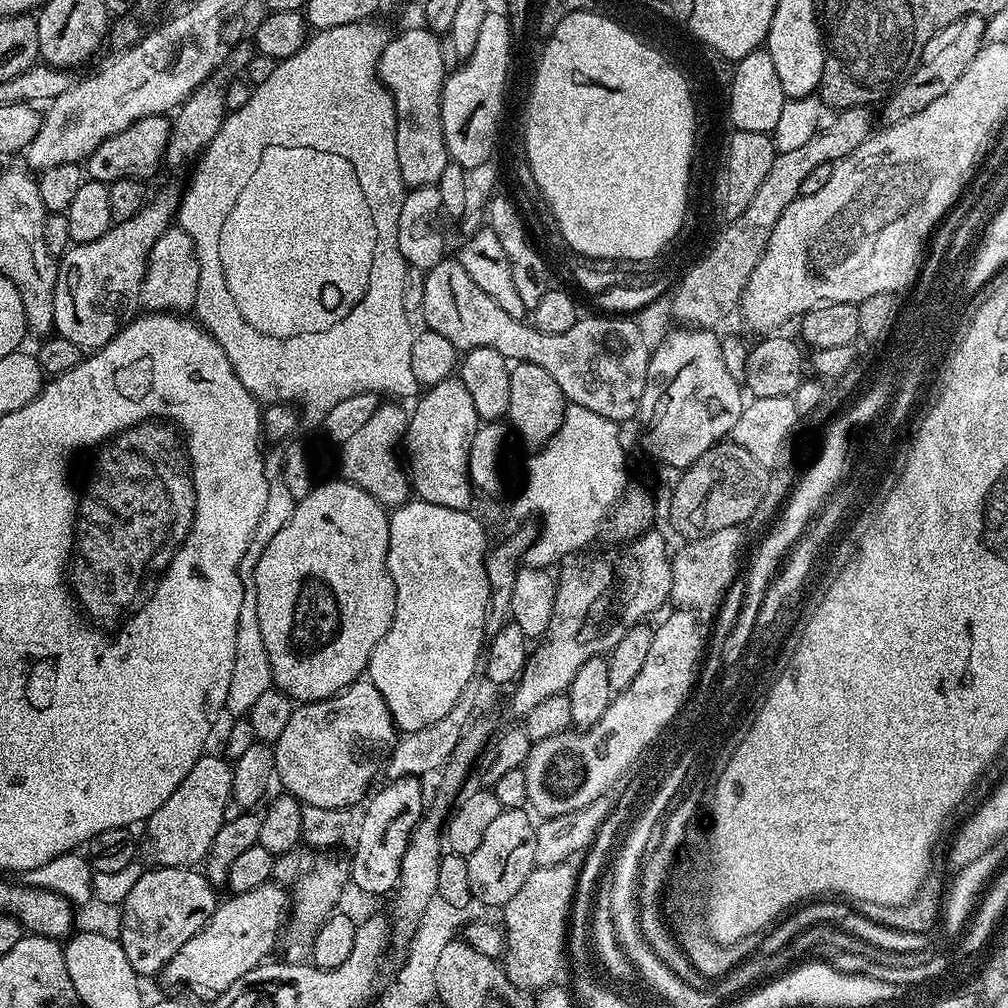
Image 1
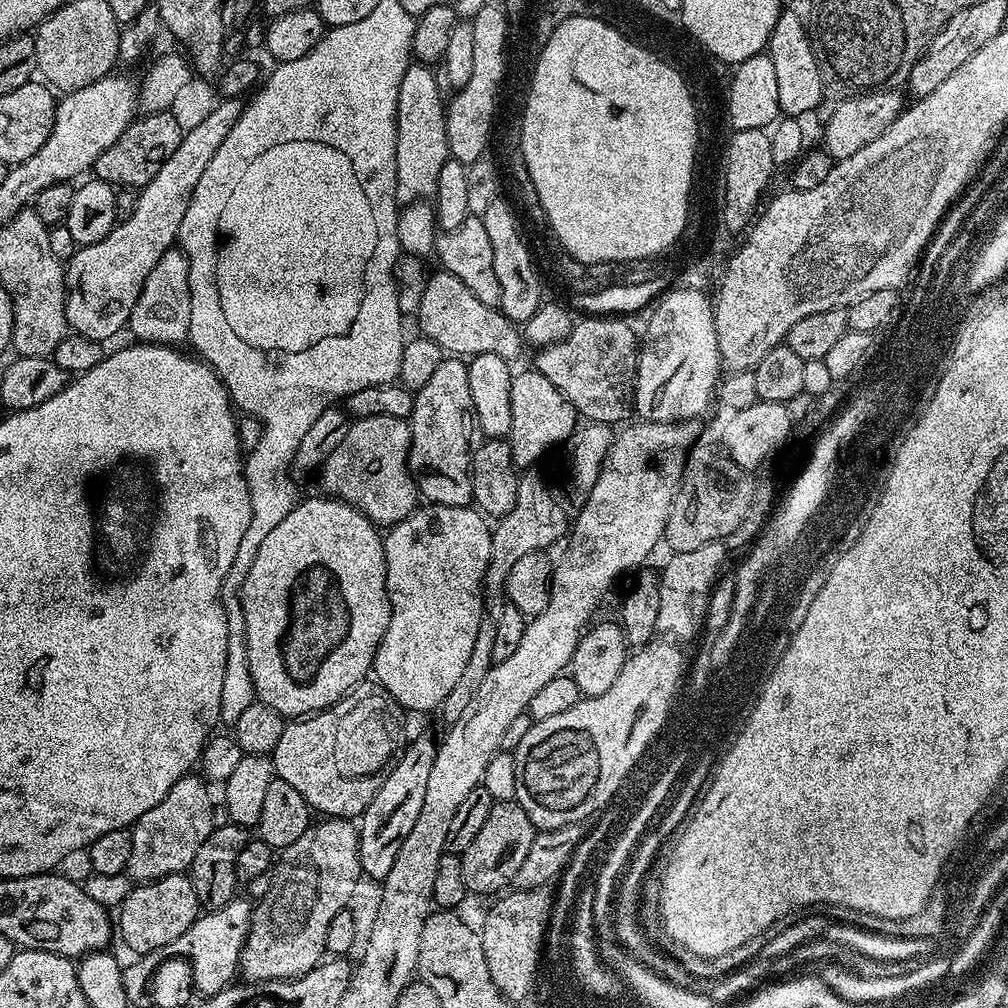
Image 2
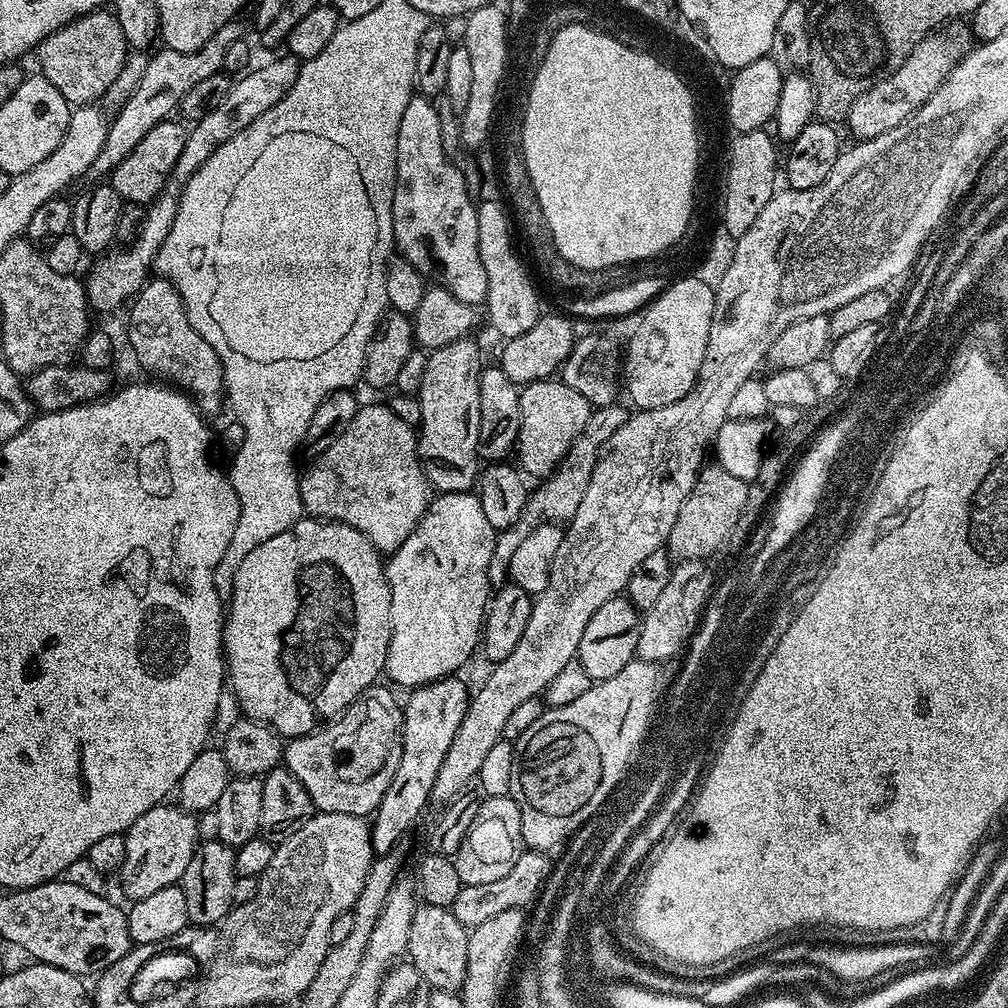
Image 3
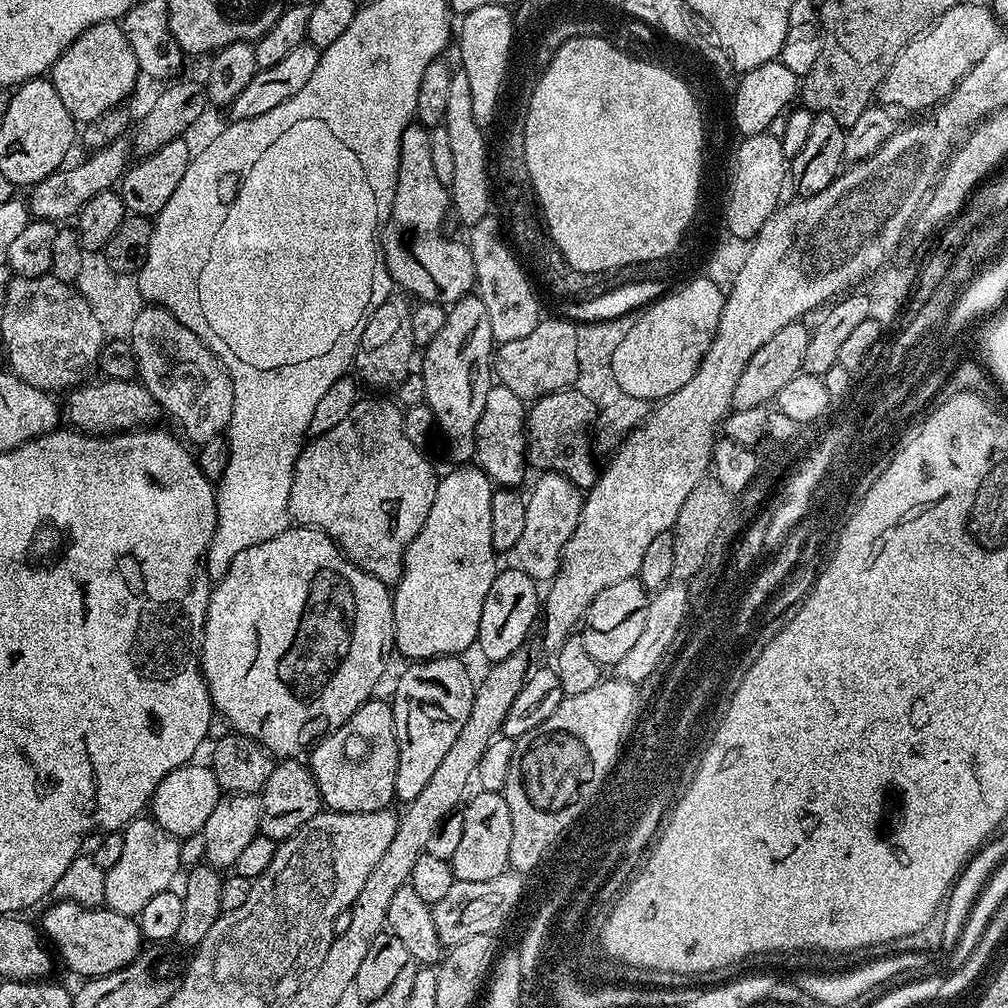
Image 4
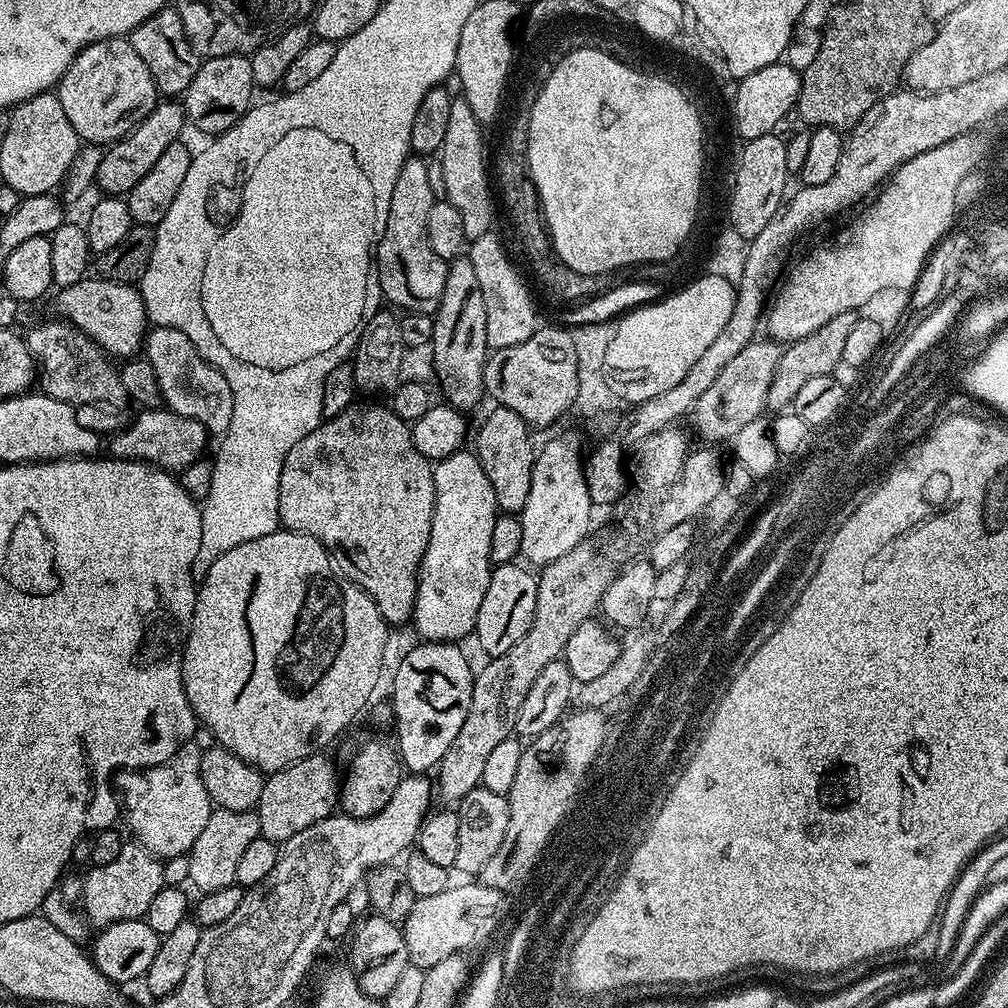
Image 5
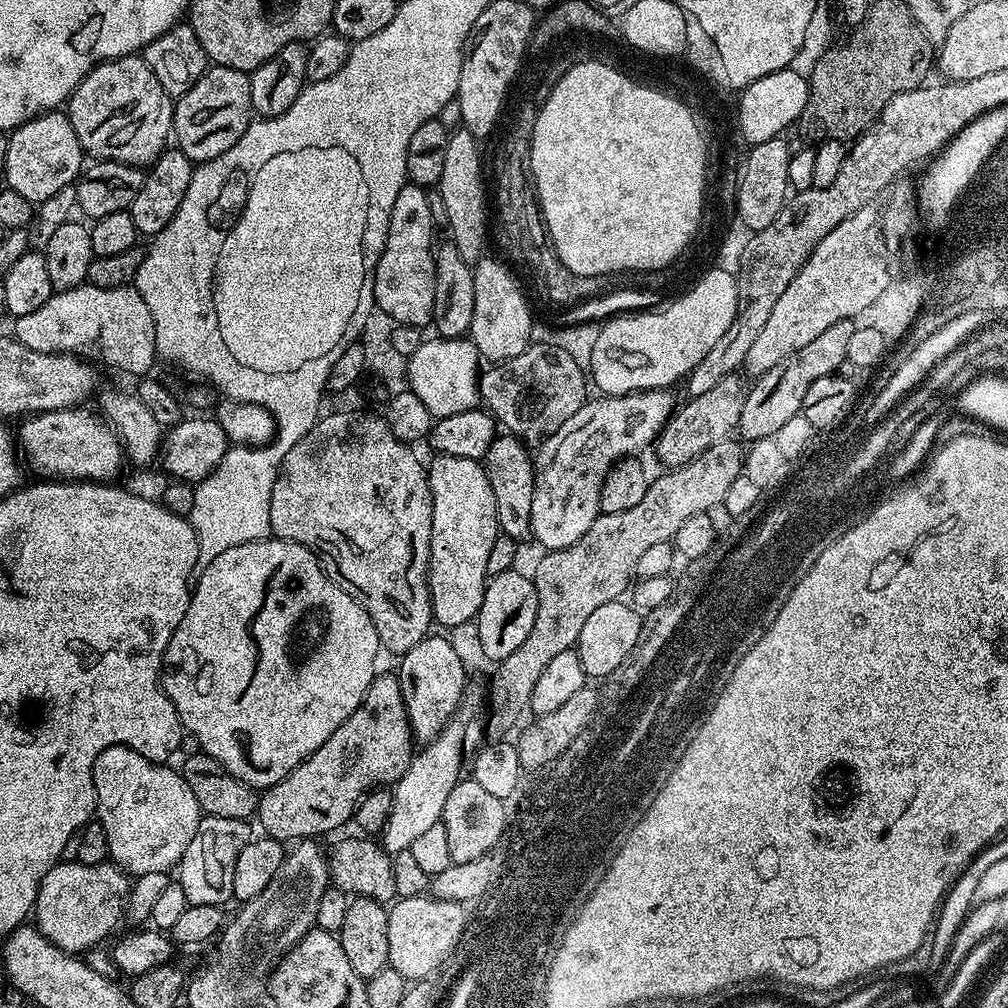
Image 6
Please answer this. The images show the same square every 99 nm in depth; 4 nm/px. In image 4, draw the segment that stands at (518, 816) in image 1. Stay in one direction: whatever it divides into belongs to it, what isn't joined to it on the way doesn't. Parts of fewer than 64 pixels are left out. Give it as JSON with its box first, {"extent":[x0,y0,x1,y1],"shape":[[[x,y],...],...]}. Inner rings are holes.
{"extent":[450,790,514,882],"shape":[[[483,790],[477,793],[472,801],[469,799],[463,805],[462,843],[454,850],[450,861],[456,879],[462,882],[490,882],[490,878],[498,878],[510,868],[510,838],[514,834],[510,806],[501,793]]]}

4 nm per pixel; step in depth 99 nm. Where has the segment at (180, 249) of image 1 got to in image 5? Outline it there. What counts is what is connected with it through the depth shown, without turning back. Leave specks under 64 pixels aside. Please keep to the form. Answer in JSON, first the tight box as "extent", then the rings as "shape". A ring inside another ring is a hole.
{"extent":[143,327,234,433],"shape":[[[153,327],[147,331],[143,349],[158,376],[161,399],[168,410],[202,422],[209,433],[227,433],[234,412],[230,384],[216,367],[201,358],[189,336],[170,327]]]}

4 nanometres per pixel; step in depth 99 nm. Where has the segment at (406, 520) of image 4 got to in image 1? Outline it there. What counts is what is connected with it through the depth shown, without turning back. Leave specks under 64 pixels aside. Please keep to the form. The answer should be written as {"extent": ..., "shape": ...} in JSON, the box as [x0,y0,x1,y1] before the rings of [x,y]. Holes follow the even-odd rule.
{"extent":[339,402,410,506],"shape":[[[384,402],[366,418],[366,422],[344,444],[339,445],[339,475],[357,484],[362,490],[369,492],[379,504],[399,506],[410,499],[410,481],[408,473],[402,467],[398,449],[401,447],[404,434],[408,430],[409,409],[403,408],[400,402]]]}

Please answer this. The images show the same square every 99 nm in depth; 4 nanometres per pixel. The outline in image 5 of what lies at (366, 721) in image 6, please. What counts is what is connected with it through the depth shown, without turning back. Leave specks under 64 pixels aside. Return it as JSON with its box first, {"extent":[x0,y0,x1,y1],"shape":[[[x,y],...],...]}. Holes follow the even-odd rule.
{"extent":[255,754,341,842],"shape":[[[313,754],[305,760],[294,762],[281,772],[273,772],[262,786],[262,798],[256,803],[255,813],[260,820],[260,834],[265,840],[283,842],[294,838],[306,826],[322,822],[337,811],[340,802],[341,777],[338,768],[324,757]]]}

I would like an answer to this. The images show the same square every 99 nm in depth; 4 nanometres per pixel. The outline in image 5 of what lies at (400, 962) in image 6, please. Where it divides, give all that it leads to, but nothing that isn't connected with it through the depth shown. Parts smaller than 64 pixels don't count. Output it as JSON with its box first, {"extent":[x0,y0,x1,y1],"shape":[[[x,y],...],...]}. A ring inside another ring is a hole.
{"extent":[402,882,502,970],"shape":[[[479,882],[460,884],[442,890],[430,898],[419,898],[410,914],[402,922],[402,931],[409,961],[425,970],[432,968],[442,958],[472,950],[472,942],[481,940],[489,929],[496,929],[502,913],[502,899],[498,890]]]}

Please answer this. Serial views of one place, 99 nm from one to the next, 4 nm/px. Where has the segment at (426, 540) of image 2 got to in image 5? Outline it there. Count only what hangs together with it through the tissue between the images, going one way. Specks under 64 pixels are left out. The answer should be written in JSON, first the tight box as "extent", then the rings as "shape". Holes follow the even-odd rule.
{"extent":[411,450,498,642],"shape":[[[461,450],[450,454],[445,460],[435,461],[434,478],[434,514],[430,526],[430,542],[426,554],[420,563],[420,579],[416,581],[416,605],[412,611],[411,623],[416,624],[416,632],[424,642],[460,642],[463,636],[471,637],[478,622],[478,609],[486,595],[486,586],[490,586],[490,574],[493,570],[490,554],[490,534],[498,515],[494,486],[486,478],[480,459],[475,451]]]}

